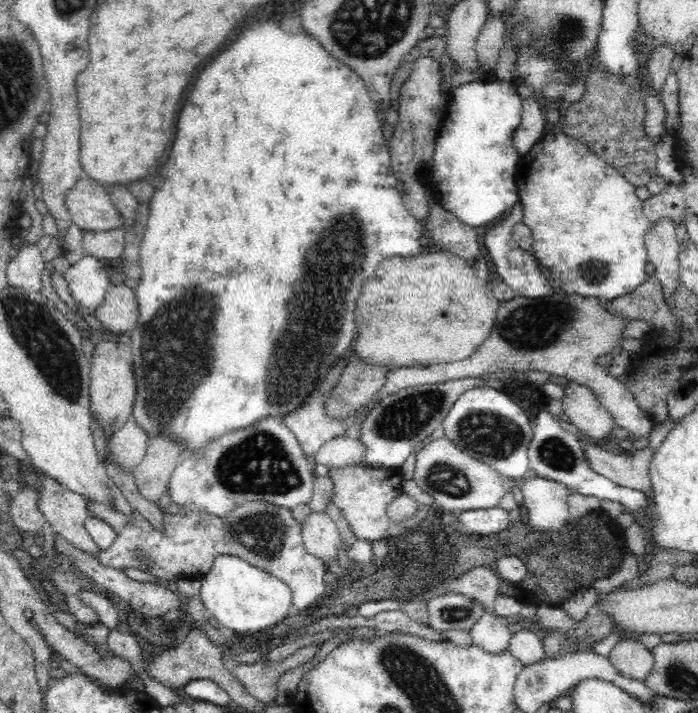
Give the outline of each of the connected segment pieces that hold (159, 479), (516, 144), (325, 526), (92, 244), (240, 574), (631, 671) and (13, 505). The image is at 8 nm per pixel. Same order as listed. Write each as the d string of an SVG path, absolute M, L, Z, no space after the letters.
M154 436L148 441L142 462L135 468L133 479L140 496L156 504L167 491L167 480L180 454L179 444L165 436Z
M538 98L523 101L519 123L510 135L512 148L520 157L525 155L544 133L545 120Z
M311 514L301 535L305 551L321 560L326 567L332 560L338 559L341 548L340 533L328 514Z
M123 229L94 233L84 232L84 253L94 255L96 259L123 259L125 250L125 232Z
M218 556L210 572L200 577L200 596L204 606L214 614L219 624L242 634L265 632L282 622L290 608L289 586L271 573L256 568L237 556Z
M637 637L619 642L608 656L614 668L624 677L644 681L654 668L652 650Z
M35 484L24 488L20 488L16 496L10 498L9 507L13 529L21 534L21 539L28 540L32 534L41 533L45 521L38 513Z

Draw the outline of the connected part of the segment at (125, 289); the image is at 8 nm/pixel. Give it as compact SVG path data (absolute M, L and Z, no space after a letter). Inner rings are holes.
M123 284L110 286L93 315L112 336L131 331L138 320L138 305L133 289Z

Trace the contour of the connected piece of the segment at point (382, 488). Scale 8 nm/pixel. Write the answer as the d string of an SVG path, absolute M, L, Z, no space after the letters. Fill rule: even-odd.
M360 463L329 468L328 476L332 480L333 505L340 510L359 541L366 544L373 540L387 539L388 506L390 506L390 502L394 502L400 494L403 494L404 474L402 467L374 468L366 463Z

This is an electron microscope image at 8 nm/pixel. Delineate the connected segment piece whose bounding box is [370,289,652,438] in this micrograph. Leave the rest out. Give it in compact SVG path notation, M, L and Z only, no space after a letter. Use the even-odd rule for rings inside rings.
M558 289L548 296L538 298L519 297L500 304L496 322L488 338L470 358L454 363L432 366L403 367L389 373L384 389L376 392L372 408L390 393L418 384L438 384L460 378L476 378L480 375L514 370L526 372L544 371L564 377L568 382L590 389L614 417L618 427L634 434L634 438L649 437L652 421L644 414L634 393L598 363L598 358L620 351L624 342L624 330L629 321L623 316L609 312L604 299L570 294Z

